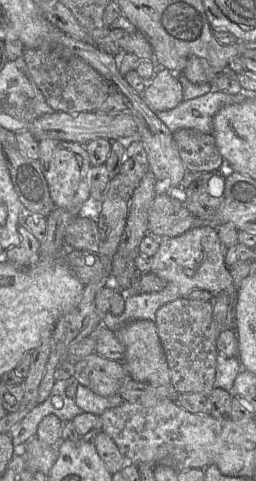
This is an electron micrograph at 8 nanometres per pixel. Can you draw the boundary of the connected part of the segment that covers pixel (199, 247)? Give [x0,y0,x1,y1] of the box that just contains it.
[101,226,234,333]

